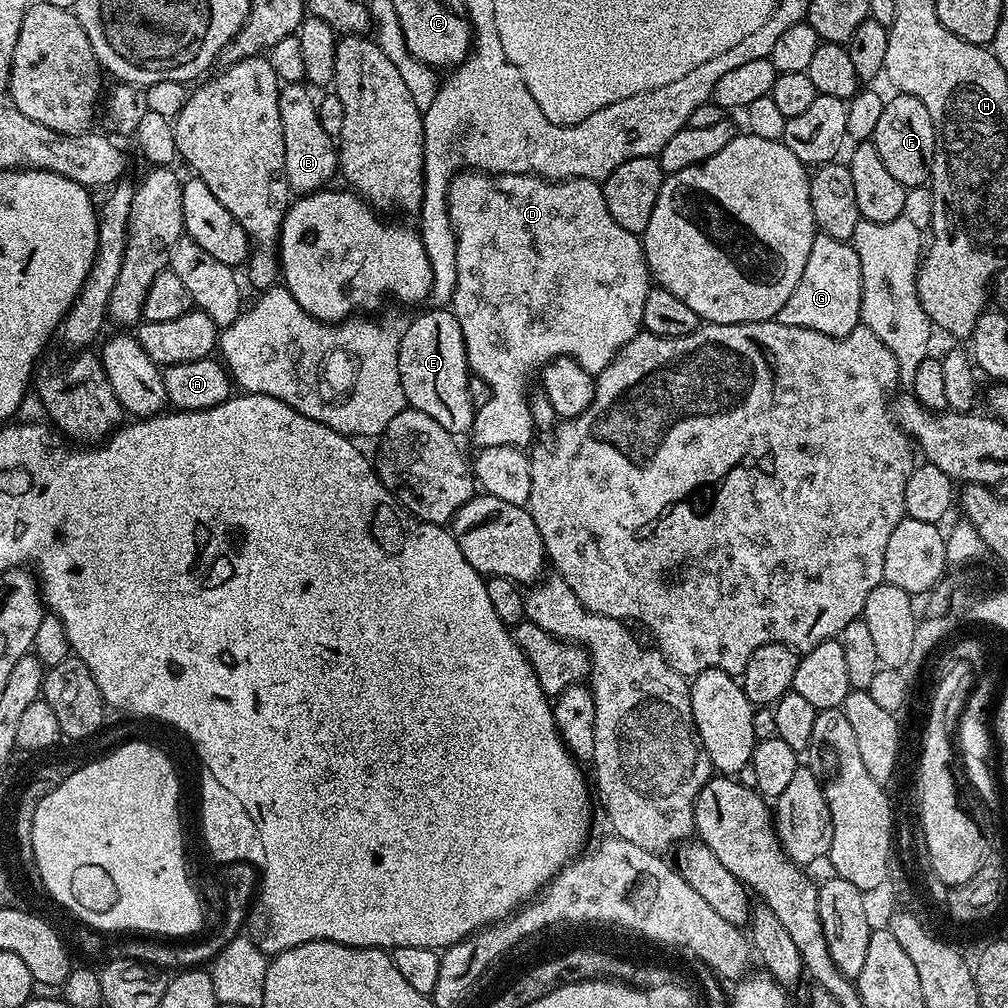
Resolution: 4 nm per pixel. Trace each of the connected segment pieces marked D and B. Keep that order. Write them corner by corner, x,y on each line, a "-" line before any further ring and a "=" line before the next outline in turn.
464,170
453,175
448,185
448,217
456,230
456,289
450,301
450,310
458,318
458,326
462,326
462,338
466,346
466,358
471,375
480,376
492,390
490,402
486,406
475,409
470,437
480,448
490,446
514,446
527,449
533,443
534,427
531,420
528,397
528,376
539,373
552,360
560,356
569,356
578,366
586,371
598,374
610,366
610,362
642,331
644,319
642,310
646,306
646,294
650,287
648,263
644,257
644,246
641,237
630,230
622,230
614,218
610,218
610,210
606,210
604,189
597,181
586,178
572,178
555,182
535,174
485,174
475,170
=
303,83
284,84
278,102
285,143
287,184
289,191
298,196
321,191
339,169
339,151
335,139
323,129
318,119
317,101
312,100
307,90
310,91

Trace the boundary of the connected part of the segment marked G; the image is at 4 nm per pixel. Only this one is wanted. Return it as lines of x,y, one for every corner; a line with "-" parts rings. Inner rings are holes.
818,234
814,246
810,246
810,258
806,258
806,270
794,286
794,294
786,298
786,306
774,317
780,324
798,326
806,330
818,330
818,334
845,336
850,330
861,327
862,266
858,266
858,254
851,243
838,238

